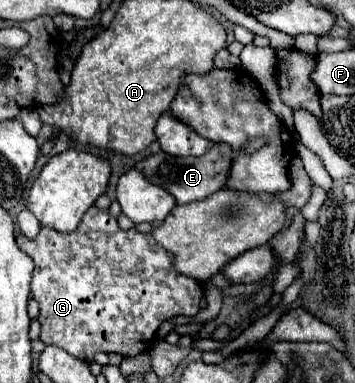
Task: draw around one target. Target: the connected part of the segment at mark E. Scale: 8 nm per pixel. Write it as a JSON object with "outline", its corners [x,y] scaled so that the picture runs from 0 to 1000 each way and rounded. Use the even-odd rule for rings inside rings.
{"outline":[[[608,373],[597,389],[586,389],[586,399],[563,405],[563,410],[485,410],[485,405],[451,394],[439,405],[423,405],[423,410],[389,420],[383,441],[400,446],[406,462],[417,462],[417,473],[428,473],[428,478],[451,483],[456,493],[468,493],[473,504],[485,504],[496,530],[541,530],[541,525],[569,525],[569,520],[592,514],[597,504],[608,504],[614,493],[637,488],[654,415],[659,415],[654,384],[642,373]]]}

